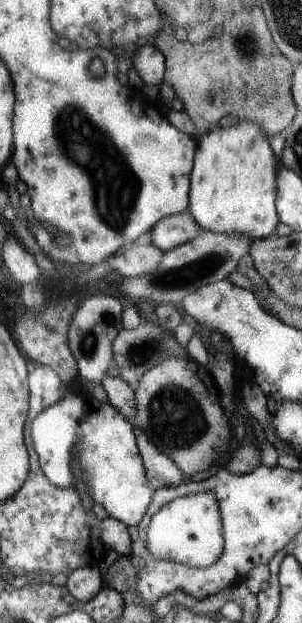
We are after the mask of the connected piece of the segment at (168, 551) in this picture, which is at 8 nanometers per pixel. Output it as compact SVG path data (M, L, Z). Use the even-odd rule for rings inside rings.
M202 492L185 498L176 498L152 518L148 530L148 549L154 557L161 560L185 563L195 568L214 565L225 547L221 517L215 493Z

